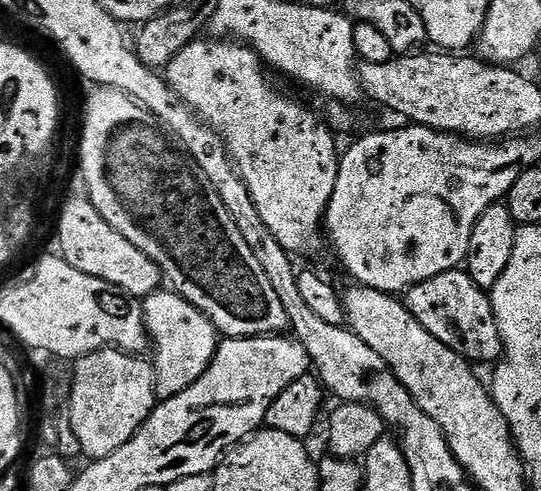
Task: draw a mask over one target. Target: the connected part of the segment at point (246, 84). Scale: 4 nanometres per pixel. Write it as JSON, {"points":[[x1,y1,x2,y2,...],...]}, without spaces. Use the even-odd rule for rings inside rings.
{"points":[[195,40,183,48,164,70,164,77,170,83,185,105,210,129,222,137,231,159,241,174,260,220,268,224,268,232,280,240,280,244,292,256,314,254,324,246,323,226,326,209,338,179,340,146,334,143,335,131,326,123,325,117,309,110,302,102,281,94,270,83,267,67,258,53,249,45,234,40]]}

